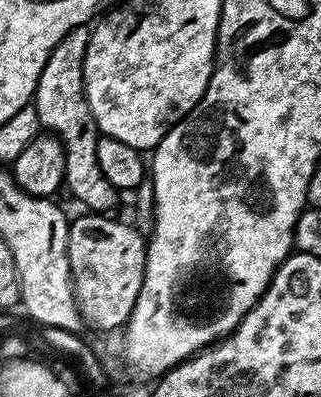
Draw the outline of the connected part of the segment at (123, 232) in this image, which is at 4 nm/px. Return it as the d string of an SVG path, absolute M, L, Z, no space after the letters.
M83 212L80 218L72 217L67 228L67 255L75 303L84 323L88 327L96 326L99 332L126 327L141 292L147 259L144 235L134 225L126 226L111 217L115 216Z

